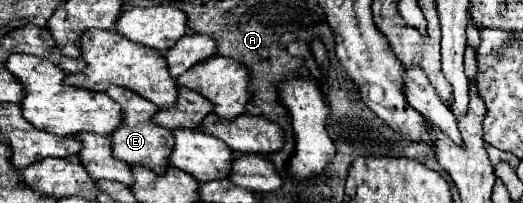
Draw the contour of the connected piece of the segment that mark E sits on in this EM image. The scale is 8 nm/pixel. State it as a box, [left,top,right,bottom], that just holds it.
[106,86,174,174]

